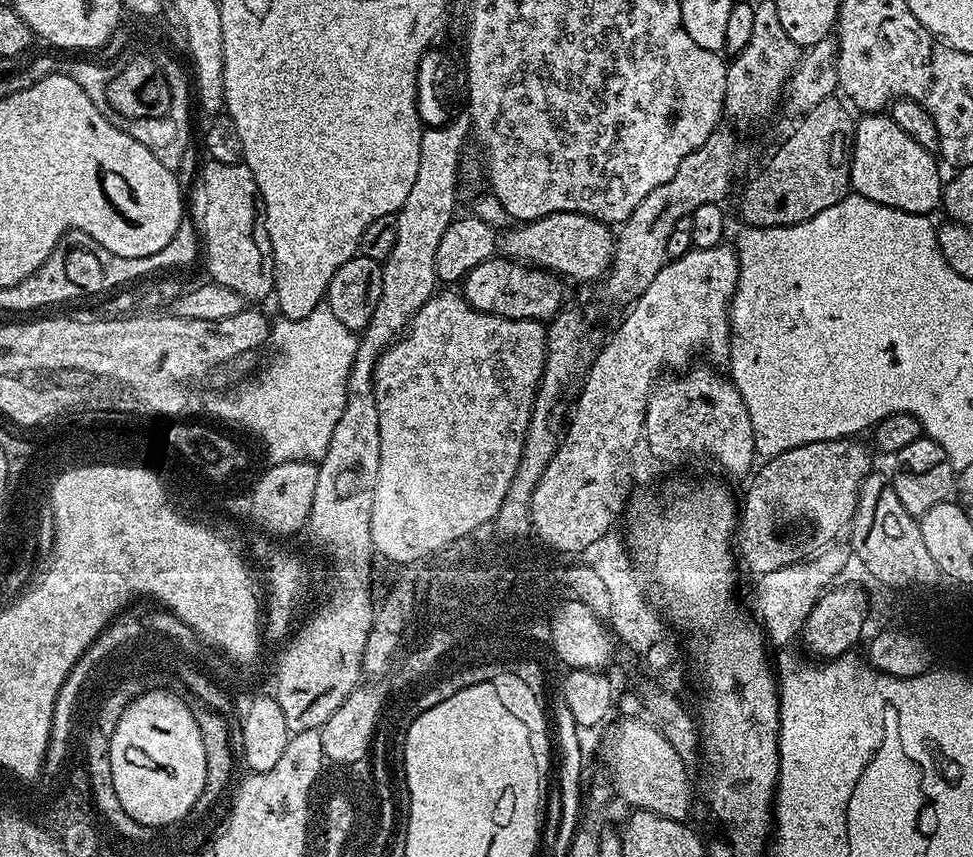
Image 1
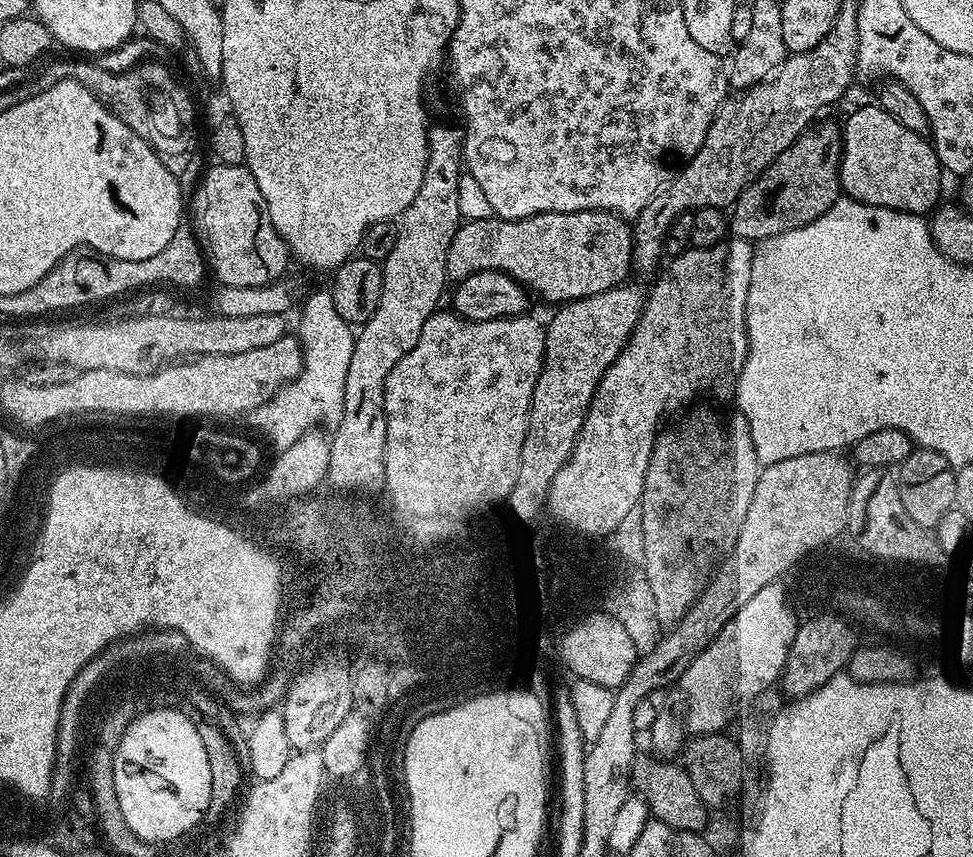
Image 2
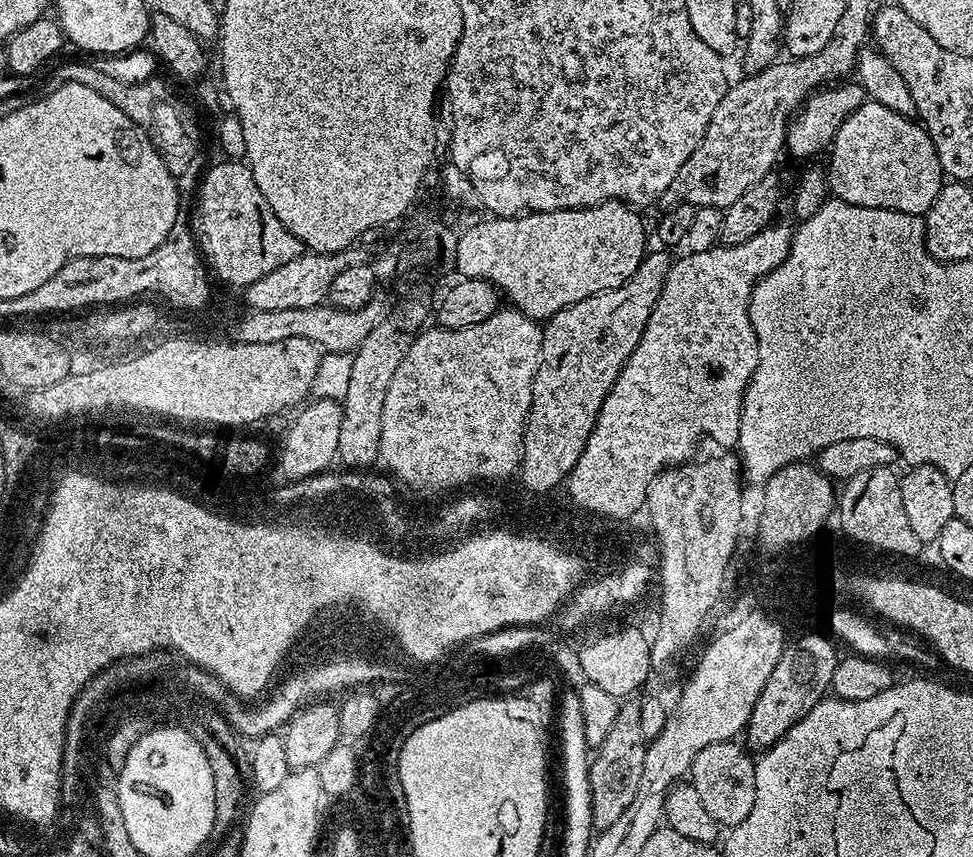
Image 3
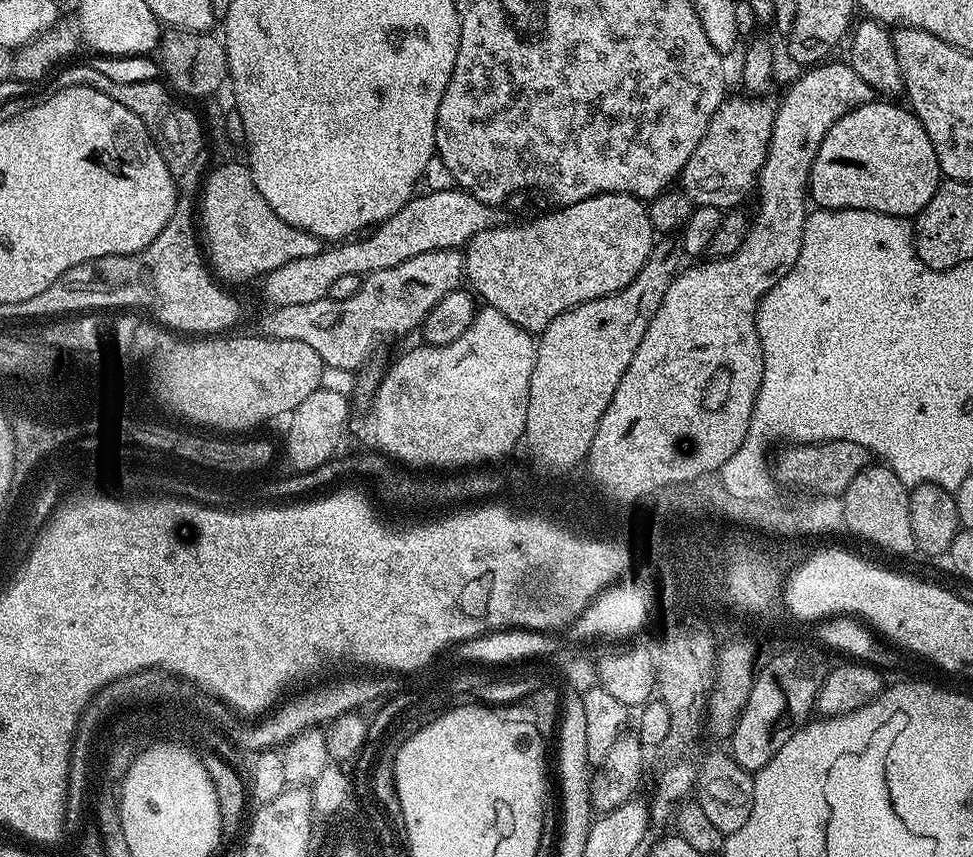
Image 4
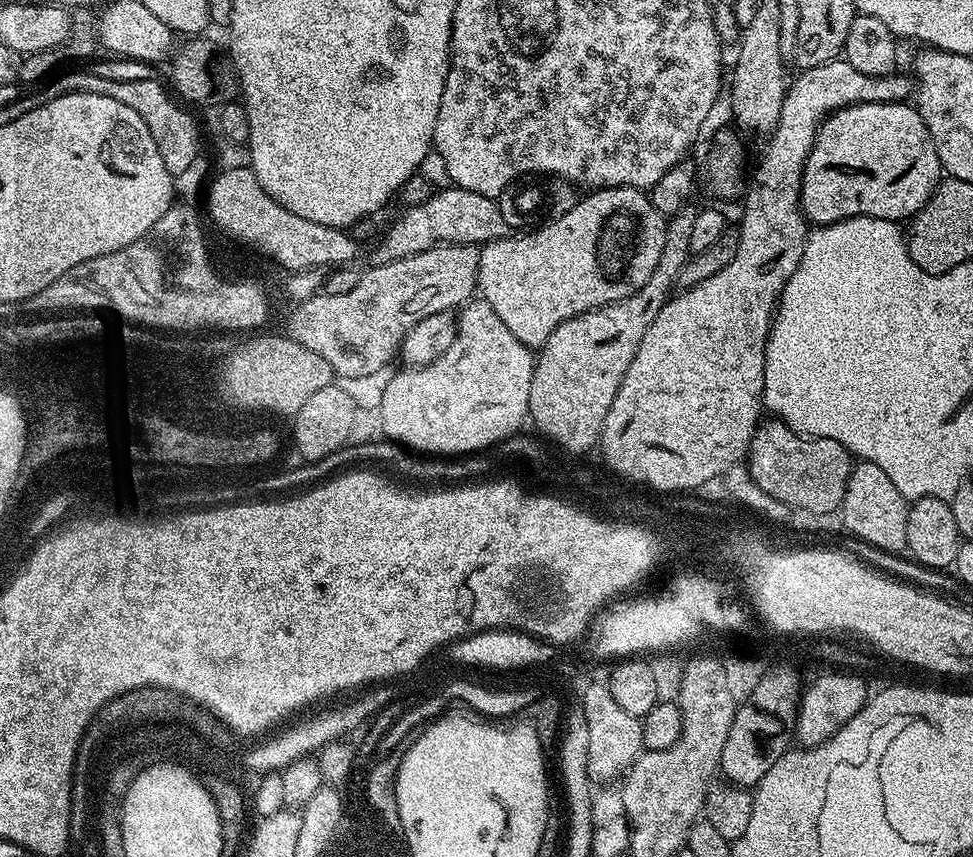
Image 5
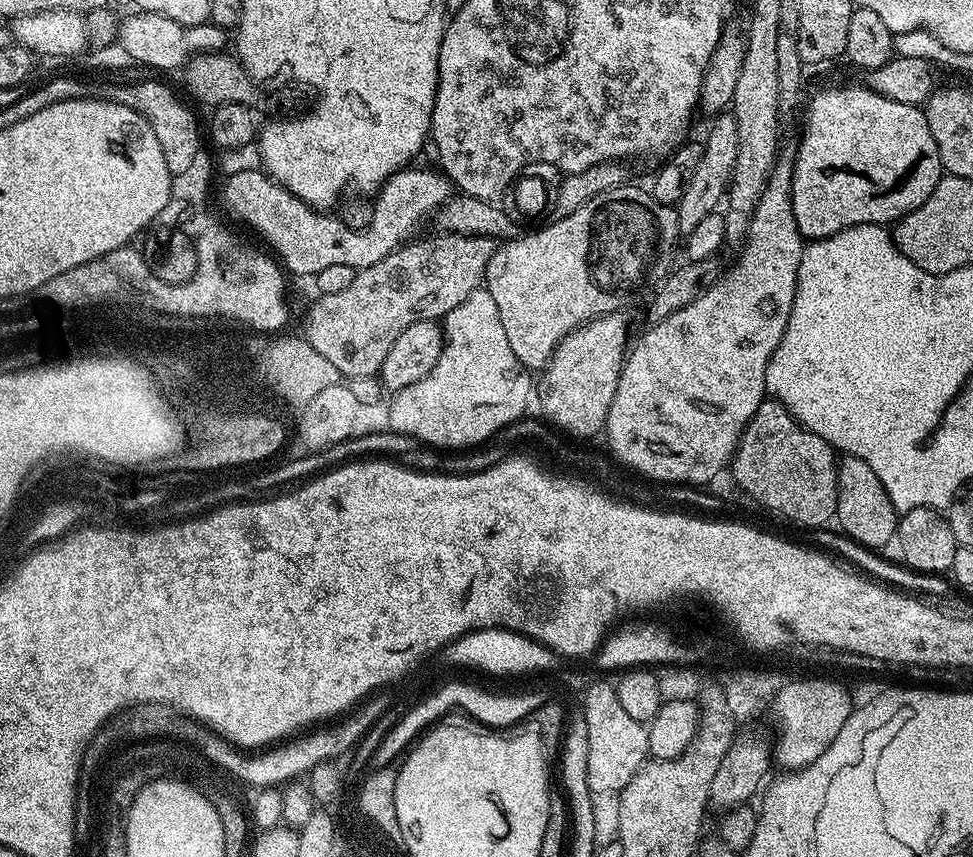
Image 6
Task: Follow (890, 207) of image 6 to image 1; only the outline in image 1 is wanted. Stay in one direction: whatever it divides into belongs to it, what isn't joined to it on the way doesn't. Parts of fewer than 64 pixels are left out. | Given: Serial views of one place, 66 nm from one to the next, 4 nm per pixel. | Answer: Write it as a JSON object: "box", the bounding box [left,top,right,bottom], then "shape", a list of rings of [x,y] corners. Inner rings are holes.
{"box":[850,114,942,216],"shape":[[[864,114],[856,120],[856,135],[852,138],[852,165],[850,166],[851,191],[862,198],[870,198],[870,202],[878,202],[882,206],[897,208],[903,212],[913,212],[919,216],[932,214],[942,204],[941,165],[936,165],[937,157],[926,151],[914,138],[908,137],[888,114]]]}

